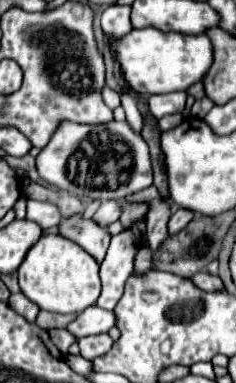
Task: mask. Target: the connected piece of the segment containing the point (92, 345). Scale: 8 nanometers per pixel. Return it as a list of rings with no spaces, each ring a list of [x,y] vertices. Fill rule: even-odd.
[[[98,334],[98,336],[86,336],[78,340],[80,344],[80,354],[88,360],[94,360],[98,356],[104,356],[112,348],[112,340],[108,334]]]

